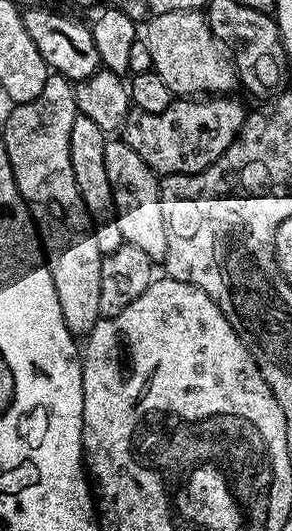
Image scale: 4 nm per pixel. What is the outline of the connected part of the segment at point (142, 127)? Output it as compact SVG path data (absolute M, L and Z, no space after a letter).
M213 95L208 99L174 99L167 111L158 113L130 108L119 130L120 140L125 141L127 147L132 147L143 158L143 163L147 163L147 167L151 167L158 175L198 173L211 167L211 163L215 163L215 159L219 159L223 151L231 147L231 143L237 138L237 132L243 127L247 105L235 98L233 95Z

